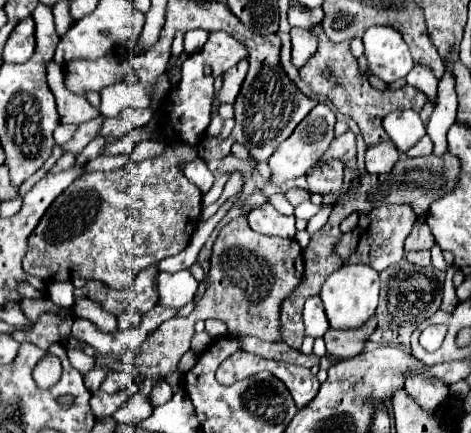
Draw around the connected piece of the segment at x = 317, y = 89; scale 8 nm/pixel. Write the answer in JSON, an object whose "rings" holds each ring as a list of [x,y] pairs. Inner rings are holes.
{"rings":[[[321,24],[315,26],[315,28],[311,28],[311,34],[317,38],[319,46],[317,46],[317,52],[309,58],[309,62],[299,68],[301,80],[307,82],[309,88],[311,88],[317,96],[323,96],[323,98],[327,98],[329,102],[333,102],[335,108],[337,108],[343,116],[355,120],[367,146],[375,146],[375,144],[387,140],[387,132],[383,130],[383,118],[385,118],[389,112],[395,112],[395,110],[421,112],[421,108],[429,102],[427,94],[421,92],[421,90],[417,90],[417,88],[413,88],[413,86],[403,86],[403,88],[399,88],[399,90],[389,90],[389,92],[377,92],[377,90],[369,84],[369,80],[363,76],[363,72],[359,70],[357,60],[353,58],[349,46],[331,42],[331,40],[325,36]]]}

